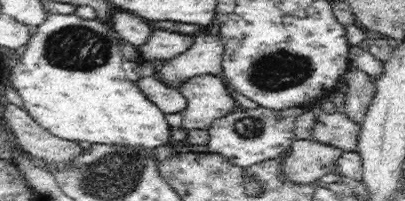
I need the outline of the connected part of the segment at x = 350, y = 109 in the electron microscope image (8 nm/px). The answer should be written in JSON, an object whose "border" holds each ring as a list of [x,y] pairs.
{"border":[[[350,68],[344,73],[343,82],[348,86],[348,92],[342,111],[360,125],[374,97],[374,79],[360,69]]]}

